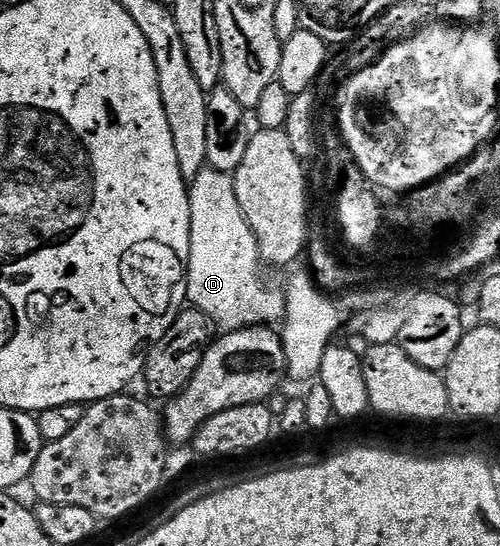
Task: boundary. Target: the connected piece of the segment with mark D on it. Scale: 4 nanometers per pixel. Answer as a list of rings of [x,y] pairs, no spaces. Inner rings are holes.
[[[205,169],[196,178],[190,179],[189,193],[191,196],[191,255],[187,261],[185,279],[187,302],[194,309],[205,312],[223,332],[278,323],[287,313],[287,296],[280,287],[278,290],[277,287],[270,286],[266,276],[263,275],[265,263],[259,251],[259,241],[241,212],[241,204],[237,204],[234,177],[220,170]]]

